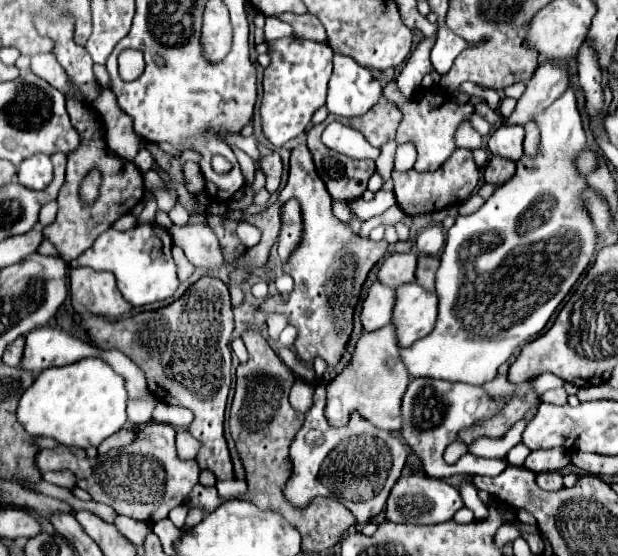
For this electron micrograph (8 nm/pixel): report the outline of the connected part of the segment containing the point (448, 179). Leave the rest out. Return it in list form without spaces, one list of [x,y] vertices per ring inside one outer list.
[[[457,148],[457,152],[453,152],[453,156],[449,156],[449,160],[435,172],[407,170],[407,172],[393,172],[391,178],[393,178],[393,190],[397,196],[397,204],[407,216],[415,216],[415,214],[437,212],[449,204],[455,204],[455,202],[459,204],[467,200],[479,182],[479,170],[473,162],[471,150]]]

